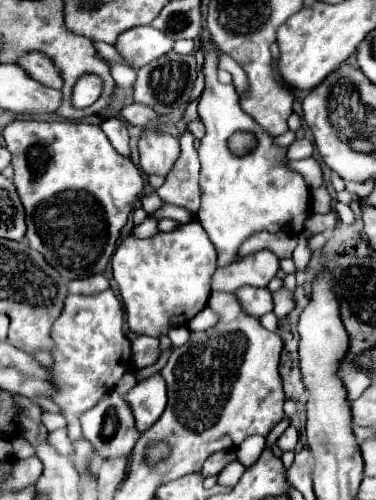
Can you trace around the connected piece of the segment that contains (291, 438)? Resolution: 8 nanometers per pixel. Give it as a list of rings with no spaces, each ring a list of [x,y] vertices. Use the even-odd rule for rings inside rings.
[[[289,425],[287,429],[285,429],[285,433],[279,437],[279,441],[277,441],[277,445],[283,449],[283,451],[287,451],[287,449],[295,449],[295,443],[297,443],[297,433],[293,433],[293,431],[297,431],[293,425]]]

